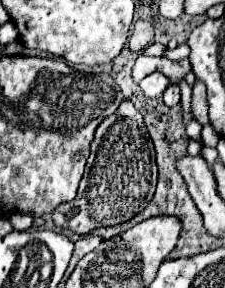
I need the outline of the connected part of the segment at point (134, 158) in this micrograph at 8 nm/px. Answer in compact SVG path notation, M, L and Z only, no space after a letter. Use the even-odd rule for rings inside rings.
M123 101L119 109L99 125L83 177L85 179L81 179L79 183L77 197L65 203L67 207L63 207L67 209L67 221L65 217L59 217L57 225L61 229L71 229L79 235L87 235L99 227L121 225L133 219L137 213L141 213L153 199L157 185L155 149L145 129L143 117L133 107L131 101ZM103 171L117 171L117 173L103 175Z

